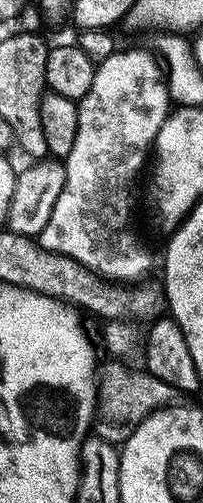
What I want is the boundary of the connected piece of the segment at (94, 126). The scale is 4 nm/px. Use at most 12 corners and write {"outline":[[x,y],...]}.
{"outline":[[151,52],[96,64],[43,249],[114,281],[153,263],[129,223],[171,110]]}

